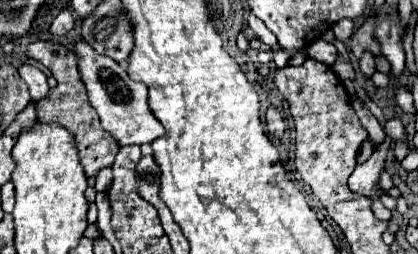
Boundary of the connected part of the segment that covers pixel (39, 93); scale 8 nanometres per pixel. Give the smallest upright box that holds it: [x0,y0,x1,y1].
[19,65,49,101]

